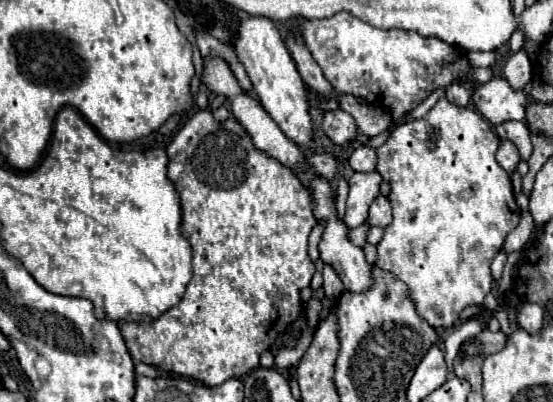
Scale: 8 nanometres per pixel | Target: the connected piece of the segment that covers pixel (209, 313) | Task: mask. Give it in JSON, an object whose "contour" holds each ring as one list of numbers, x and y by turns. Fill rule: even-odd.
{"contour":[[200,110,196,112,176,134,176,138,168,144,166,148,168,154,168,178,174,184,178,196,180,196,180,208,182,208,182,236,192,244,192,280,186,286,186,292,180,300,178,306,170,308,168,312,164,312,160,318,152,320,150,324,146,322,126,322,120,320,118,326,126,338,128,350,132,352,132,358,136,362,142,364,150,364,150,366,158,366,166,372,184,376,184,378,192,378,196,382,202,382,206,386,218,386,224,384,230,378,244,378,248,372,252,372,254,368,258,368,258,358,264,350,272,348,272,344,276,342,276,336,288,332,288,326,292,320,296,320,300,316,300,292,302,288,310,286,310,280,316,272,314,262,308,258,308,236,312,232,312,228,316,226,316,218,312,214,312,202,310,202,310,194,308,188,302,186,302,182,296,178,296,174,290,168,284,168,278,160,270,158,268,154,264,154,262,150,256,150,250,136,244,132,244,128,234,120,228,118,226,122,216,122,210,114,210,110],[186,152,188,160,182,162,182,156,178,158,178,154]]}

